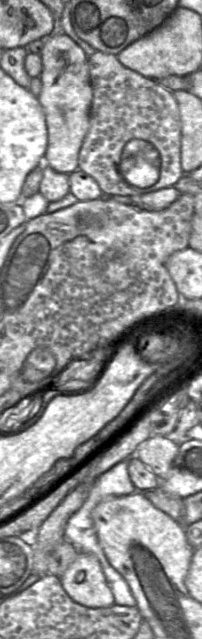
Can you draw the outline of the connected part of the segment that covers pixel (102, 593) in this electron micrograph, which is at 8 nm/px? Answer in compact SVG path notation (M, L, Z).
M79 552L75 561L60 576L60 582L66 593L76 603L89 608L103 608L114 605L114 596L107 584L98 558L85 552Z

